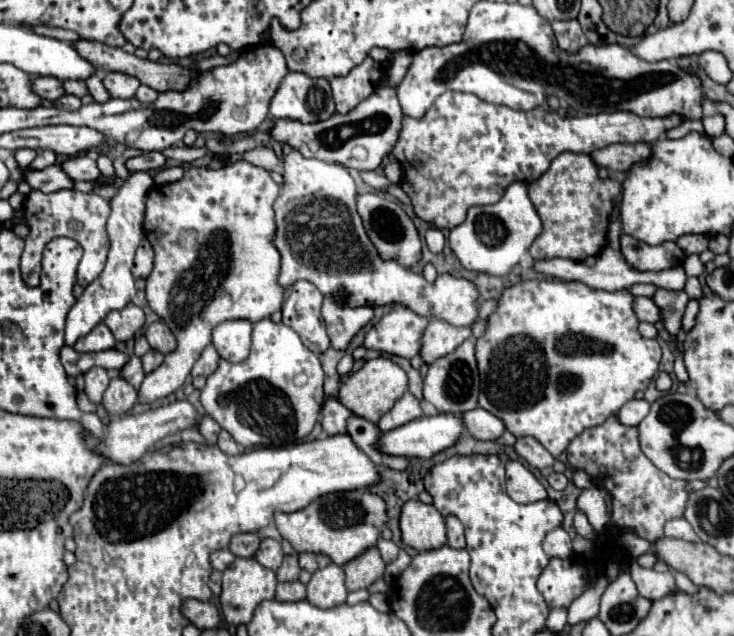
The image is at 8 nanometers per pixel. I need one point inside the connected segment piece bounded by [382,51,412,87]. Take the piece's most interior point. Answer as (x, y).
(402, 59)

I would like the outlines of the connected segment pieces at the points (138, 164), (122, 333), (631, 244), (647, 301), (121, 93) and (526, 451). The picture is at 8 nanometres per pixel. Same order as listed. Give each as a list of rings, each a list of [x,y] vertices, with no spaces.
[[[150,151],[140,157],[132,157],[126,161],[130,171],[148,171],[148,169],[162,169],[166,165],[166,157],[162,151]]]
[[[126,305],[124,309],[118,311],[110,311],[104,317],[104,323],[108,325],[108,329],[112,331],[112,335],[118,341],[128,341],[134,337],[136,331],[142,329],[144,325],[144,311],[136,305]]]
[[[622,235],[620,245],[622,245],[622,255],[628,259],[628,263],[632,263],[632,267],[640,271],[662,271],[678,265],[684,257],[682,249],[670,241],[652,247],[630,235]]]
[[[636,297],[634,299],[634,313],[636,313],[638,321],[646,321],[646,323],[660,321],[660,309],[656,307],[656,303],[652,303],[650,297]]]
[[[110,71],[104,77],[104,87],[108,87],[112,97],[118,99],[132,99],[136,89],[140,87],[140,81],[134,75],[126,75],[126,73],[114,73]]]
[[[520,437],[514,447],[516,447],[516,453],[518,453],[520,457],[524,457],[530,467],[546,469],[546,467],[552,467],[554,461],[556,461],[556,459],[542,447],[542,443],[536,441],[534,437]]]

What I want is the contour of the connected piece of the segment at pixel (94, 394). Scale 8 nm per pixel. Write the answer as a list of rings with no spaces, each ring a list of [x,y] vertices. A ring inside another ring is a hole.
[[[92,367],[86,373],[86,395],[88,395],[88,399],[94,403],[100,403],[108,383],[110,383],[108,371],[104,371],[102,367]]]

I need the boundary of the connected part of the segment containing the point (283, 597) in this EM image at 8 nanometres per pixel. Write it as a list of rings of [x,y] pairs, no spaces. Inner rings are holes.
[[[300,581],[278,583],[276,599],[278,601],[302,601],[302,599],[306,599],[306,587]]]

